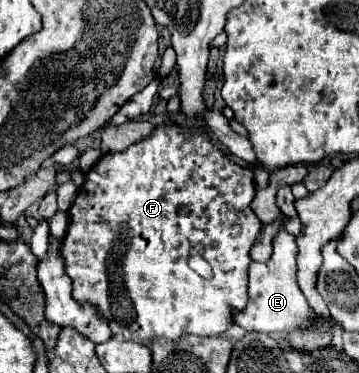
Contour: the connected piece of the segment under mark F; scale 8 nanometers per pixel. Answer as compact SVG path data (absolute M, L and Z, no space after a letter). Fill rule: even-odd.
M159 123L151 137L131 145L127 151L121 153L107 153L103 155L87 173L87 179L83 187L77 191L75 203L69 209L69 229L67 235L61 241L61 255L65 263L65 273L73 281L73 297L79 303L91 303L99 317L109 321L113 337L121 339L135 339L135 341L151 341L155 337L165 337L169 341L177 341L183 335L199 335L199 337L219 337L223 335L235 321L233 311L241 311L247 305L247 269L251 265L251 247L257 241L257 233L261 231L263 223L251 209L251 201L255 197L255 183L253 183L253 171L245 169L237 163L231 163L227 157L221 155L221 151L211 143L211 139L203 131L185 131L177 127L169 127ZM195 247L199 255L211 265L211 277L205 279L199 273L195 273L187 261L189 249Z

